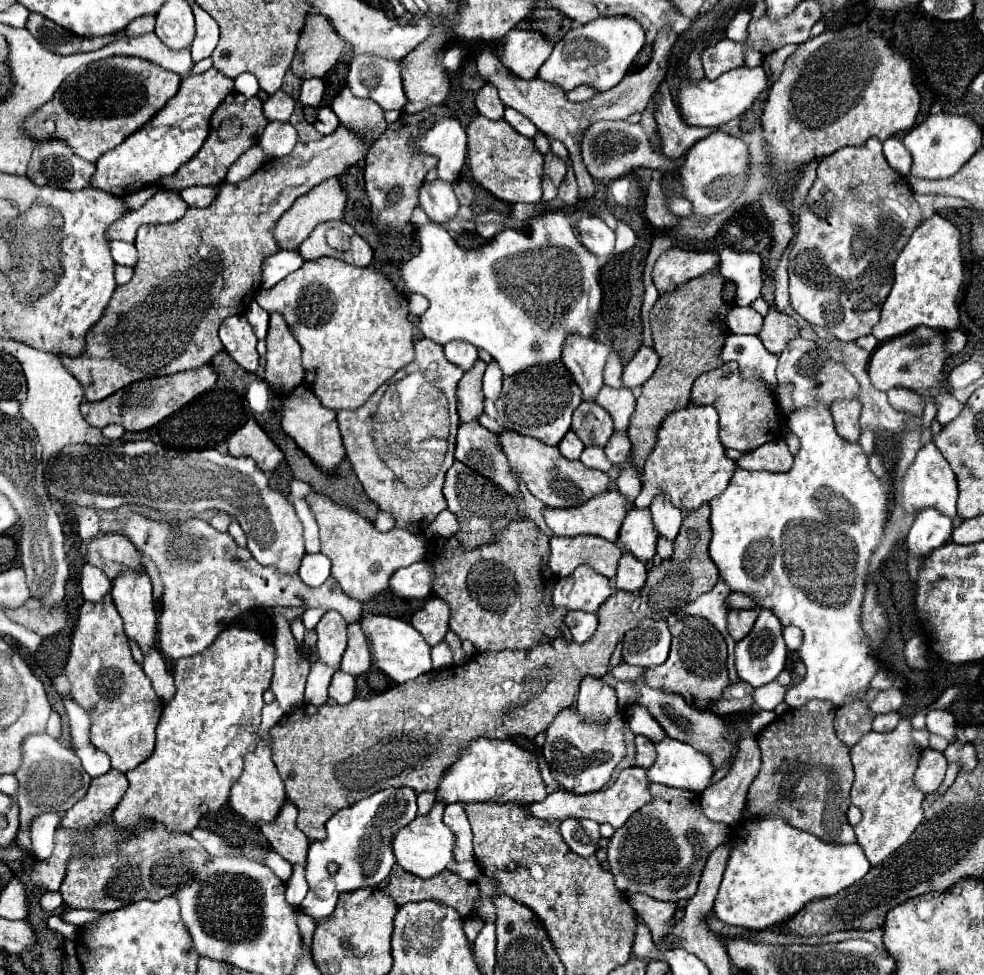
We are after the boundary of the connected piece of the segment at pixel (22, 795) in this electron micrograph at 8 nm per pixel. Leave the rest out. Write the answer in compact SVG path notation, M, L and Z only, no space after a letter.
M31 734L21 742L21 766L15 772L15 778L19 782L17 790L17 804L21 808L19 812L19 828L25 828L35 816L45 812L65 812L75 802L79 802L91 782L91 776L83 770L81 760L63 746L59 740L55 740L49 734Z

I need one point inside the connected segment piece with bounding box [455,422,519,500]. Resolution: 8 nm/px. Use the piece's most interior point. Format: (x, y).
(476, 446)

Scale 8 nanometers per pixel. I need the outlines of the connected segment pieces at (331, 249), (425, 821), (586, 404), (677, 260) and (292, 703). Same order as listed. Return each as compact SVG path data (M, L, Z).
M345 222L317 224L311 236L299 246L299 254L303 260L333 256L353 266L369 266L373 260L371 246Z
M435 804L429 814L417 816L415 820L409 822L409 826L403 826L391 840L391 848L395 852L397 864L419 878L431 878L441 870L445 870L447 864L453 860L453 846L455 846L455 838L441 820L439 804Z
M583 400L573 412L571 430L585 446L605 446L615 428L607 410L593 400Z
M669 248L663 252L653 266L653 284L659 294L667 294L679 288L689 278L703 276L719 264L719 256L709 252L709 256L699 256L693 250Z
M275 612L273 624L275 624L277 660L275 660L275 674L271 680L271 692L279 700L281 708L289 712L297 706L303 706L303 690L309 674L309 662L299 660L297 644L291 634L287 618Z

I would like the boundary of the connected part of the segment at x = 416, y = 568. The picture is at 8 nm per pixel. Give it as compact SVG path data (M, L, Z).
M421 560L407 568L399 568L389 578L389 590L401 598L427 598L433 590L435 570L431 562Z

